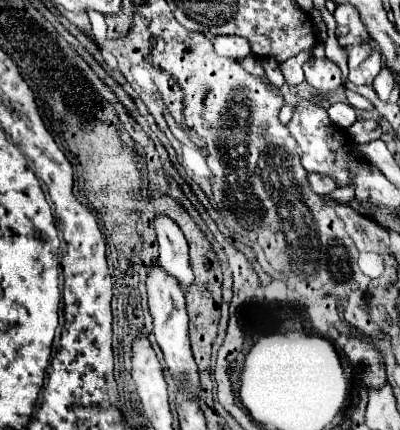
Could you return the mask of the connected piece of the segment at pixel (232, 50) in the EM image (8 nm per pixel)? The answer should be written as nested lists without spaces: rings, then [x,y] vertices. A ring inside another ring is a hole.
[[[232,35],[232,37],[216,37],[214,39],[214,51],[222,57],[230,57],[230,59],[244,59],[246,55],[250,55],[250,45],[244,37]]]

